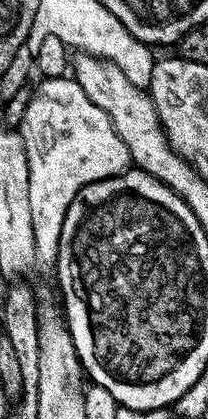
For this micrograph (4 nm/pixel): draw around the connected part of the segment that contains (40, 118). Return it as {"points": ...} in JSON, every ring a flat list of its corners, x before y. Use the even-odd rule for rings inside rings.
{"points":[[72,76,59,78,41,78,38,86,32,91,30,103,23,114,19,133,23,140,23,148,27,148,27,164,29,165,29,183,31,184,31,224,35,228,35,252,38,263,43,267,52,267,59,252,59,236,63,232,63,216,67,216,67,208,71,208,71,200,87,184,95,184,104,178,114,178,130,169,131,159,127,144,115,132,107,112,99,108,99,104,91,104,87,100,87,92,79,88,77,79]]}

